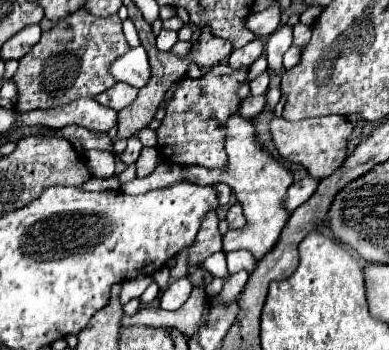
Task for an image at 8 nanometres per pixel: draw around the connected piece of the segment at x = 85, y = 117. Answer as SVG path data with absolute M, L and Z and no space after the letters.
M79 99L51 111L29 111L27 115L17 113L17 127L23 125L47 125L47 127L67 127L79 125L91 131L109 131L117 123L117 111L103 107L95 99Z

